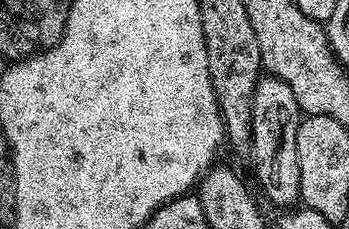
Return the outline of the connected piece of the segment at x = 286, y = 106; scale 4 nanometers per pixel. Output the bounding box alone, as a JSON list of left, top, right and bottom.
[251,77,302,209]

